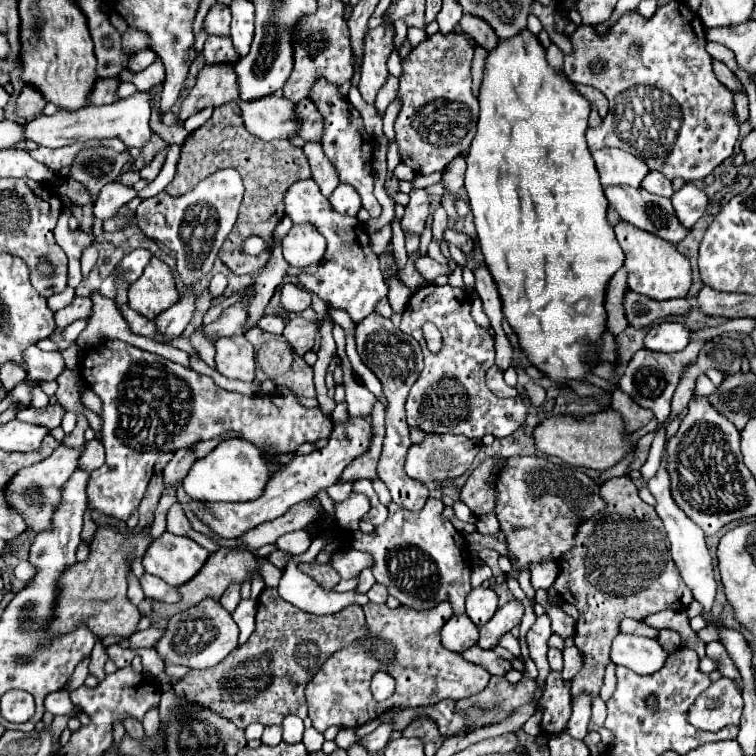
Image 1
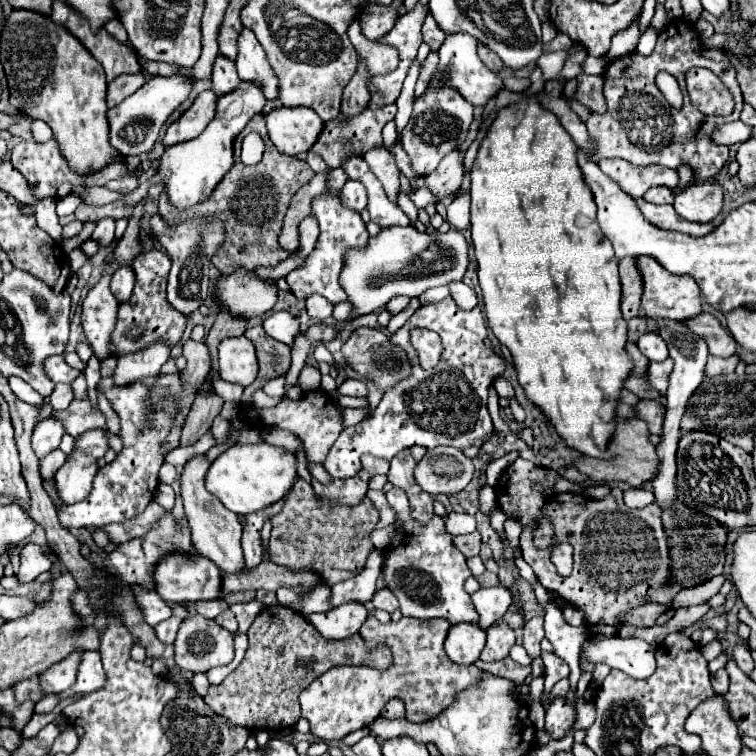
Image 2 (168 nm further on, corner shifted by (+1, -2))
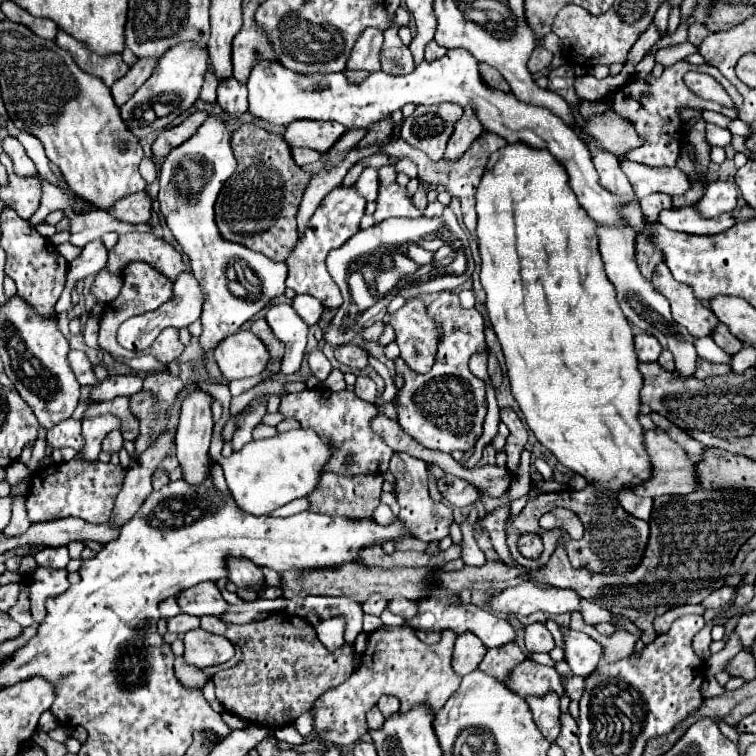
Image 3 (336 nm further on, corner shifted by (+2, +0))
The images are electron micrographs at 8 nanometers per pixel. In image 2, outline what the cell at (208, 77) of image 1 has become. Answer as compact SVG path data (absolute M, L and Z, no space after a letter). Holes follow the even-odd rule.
M212 90L202 92L194 104L174 122L168 126L162 144L164 146L174 146L186 140L192 140L202 134L202 130L208 126L208 122L214 118L214 108L216 108L216 96Z

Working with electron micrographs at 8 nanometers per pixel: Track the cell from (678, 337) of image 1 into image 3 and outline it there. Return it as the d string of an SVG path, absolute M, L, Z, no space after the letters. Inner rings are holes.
M637 334L635 336L635 352L641 362L653 362L661 354L661 344L651 334Z

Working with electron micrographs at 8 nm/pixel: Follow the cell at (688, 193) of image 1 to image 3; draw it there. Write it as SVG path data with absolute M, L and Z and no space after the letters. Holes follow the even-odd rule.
M721 180L707 182L703 196L695 204L695 210L705 218L731 212L737 206L737 196L739 190L733 182L721 182Z

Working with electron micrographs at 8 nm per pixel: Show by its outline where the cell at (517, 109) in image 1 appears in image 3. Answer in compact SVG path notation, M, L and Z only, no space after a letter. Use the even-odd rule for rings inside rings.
M513 142L505 144L499 148L495 154L489 156L485 174L481 178L481 184L477 188L475 200L477 200L477 240L479 240L479 256L481 256L481 286L487 294L485 308L491 320L491 326L495 330L495 336L503 348L505 354L505 364L507 364L507 376L511 382L511 392L521 406L525 420L537 440L549 448L557 460L567 466L569 470L585 476L589 482L595 482L599 486L599 496L609 496L617 498L619 490L623 486L639 484L649 478L651 466L649 466L649 456L645 454L643 448L643 428L637 422L639 414L639 390L643 386L641 372L637 370L637 354L633 350L633 334L627 318L623 316L619 302L617 302L617 292L615 286L609 282L603 262L601 262L601 252L599 252L599 238L597 238L597 224L589 218L589 214L581 208L577 202L575 192L569 186L569 174L565 174L565 166L549 154L549 150L535 150L523 142Z

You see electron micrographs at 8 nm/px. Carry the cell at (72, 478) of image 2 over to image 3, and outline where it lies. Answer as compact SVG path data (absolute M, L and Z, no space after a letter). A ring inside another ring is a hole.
M111 414L83 420L81 436L85 446L81 448L77 458L83 462L97 462L97 456L101 452L101 438L105 438L105 434L109 434L115 428L117 428L117 418L113 418Z

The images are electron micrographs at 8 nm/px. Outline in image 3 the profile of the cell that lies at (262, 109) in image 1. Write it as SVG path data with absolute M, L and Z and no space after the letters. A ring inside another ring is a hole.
M295 120L285 128L283 140L291 148L303 146L303 148L313 148L313 150L319 150L319 152L327 152L343 132L345 132L345 126L341 126L339 122Z

